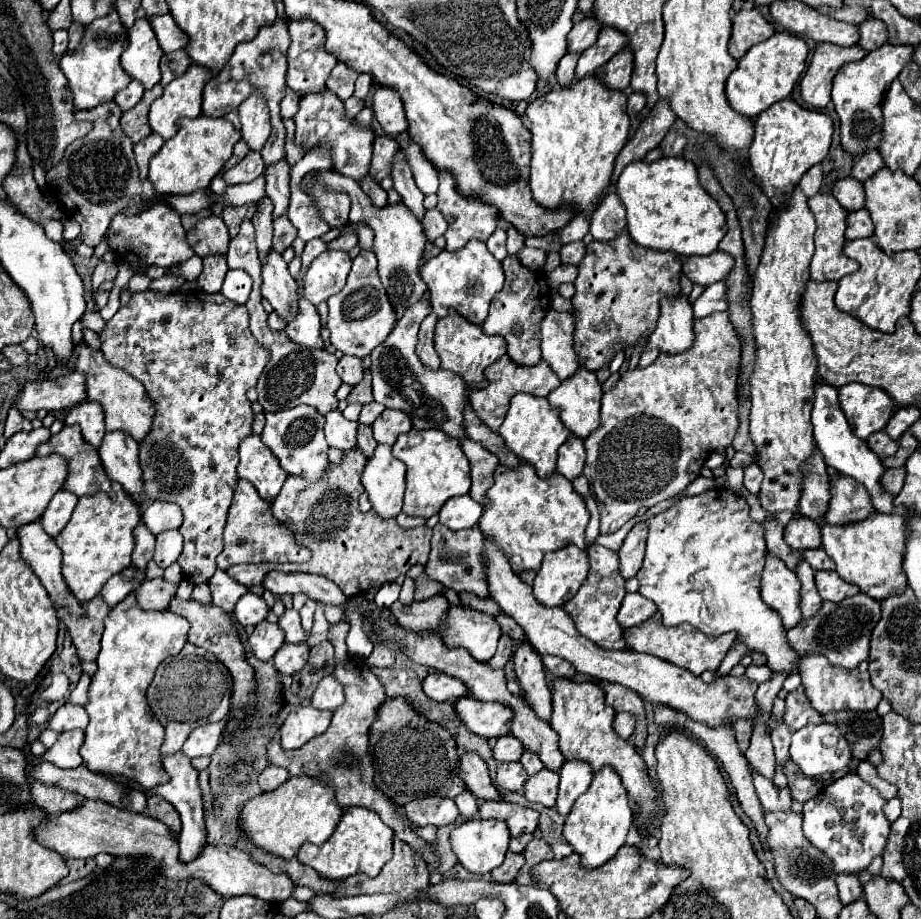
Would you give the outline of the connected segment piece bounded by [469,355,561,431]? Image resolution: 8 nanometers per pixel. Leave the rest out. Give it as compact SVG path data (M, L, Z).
M503 355L499 361L495 361L493 365L489 365L485 369L485 377L489 379L489 387L481 389L481 391L473 391L469 395L469 401L471 401L471 407L475 409L477 417L493 431L497 431L505 419L505 413L507 413L507 407L509 407L509 401L513 395L525 391L525 393L531 393L531 395L537 395L537 397L547 397L555 387L559 387L559 377L555 375L555 371L549 367L547 361L541 361L537 365L517 365L513 363L507 355Z

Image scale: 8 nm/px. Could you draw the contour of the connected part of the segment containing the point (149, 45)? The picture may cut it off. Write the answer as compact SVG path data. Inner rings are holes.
M137 19L129 29L129 47L121 55L121 65L131 79L143 83L145 89L151 89L161 81L159 59L163 49L157 43L157 37L147 19Z

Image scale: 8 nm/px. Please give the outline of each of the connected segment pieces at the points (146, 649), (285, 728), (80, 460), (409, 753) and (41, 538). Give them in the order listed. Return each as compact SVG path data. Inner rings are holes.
M129 593L119 605L115 605L107 613L103 641L101 641L101 653L97 657L97 673L91 679L89 687L89 703L85 705L89 713L89 727L85 729L85 743L81 749L83 763L93 773L103 773L111 777L125 777L133 783L137 783L143 791L149 791L157 785L167 783L169 775L161 767L161 743L163 743L163 725L151 715L149 703L147 703L147 687L157 671L157 667L169 657L177 655L183 645L187 643L187 631L189 623L175 615L173 611L143 611L137 605L135 593Z
M311 705L307 707L295 707L287 719L283 721L279 733L281 733L281 745L285 749L299 749L303 747L309 739L321 735L327 731L331 723L333 713L331 711L321 711Z
M65 425L57 435L51 435L51 439L49 439L47 443L39 445L37 451L35 451L37 457L45 457L45 455L53 455L53 453L61 455L61 457L67 461L67 467L69 467L69 475L67 475L67 481L65 481L63 489L75 493L77 497L95 495L95 493L99 493L99 491L107 491L109 495L113 495L113 491L111 491L111 481L107 479L107 473L105 473L105 469L101 467L99 453L97 453L97 449L95 449L93 445L89 445L89 443L83 439L79 427L75 427L75 425Z
M387 697L383 701L383 707L379 707L377 711L375 725L371 725L369 731L369 755L373 757L375 787L383 791L389 799L393 799L393 803L397 805L405 805L409 801L431 795L455 799L459 793L465 791L465 787L481 799L501 799L495 785L489 779L487 763L471 751L463 753L459 759L455 741L449 735L449 731L419 715L411 707L409 699Z
M39 521L27 523L17 527L17 535L21 539L21 557L27 559L35 575L41 579L43 587L47 589L49 597L71 611L78 617L85 614L79 601L71 595L67 583L63 587L63 575L61 575L61 551L55 545L53 537L49 537Z

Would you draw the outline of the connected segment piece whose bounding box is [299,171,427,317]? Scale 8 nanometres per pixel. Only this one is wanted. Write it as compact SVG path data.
M311 171L303 177L299 187L301 187L301 191L307 193L315 183L321 183L323 187L327 187L327 191L347 193L351 197L351 221L363 221L375 231L373 253L377 255L377 261L379 261L379 277L389 295L391 305L397 311L397 317L401 317L403 311L407 311L413 303L417 303L419 297L427 289L427 285L419 277L419 263L423 259L423 247L427 241L423 235L421 223L415 219L415 215L411 215L411 211L407 211L405 203L395 203L395 205L377 209L371 203L371 199L363 193L363 189L359 187L359 183L355 179L343 177L335 171Z

